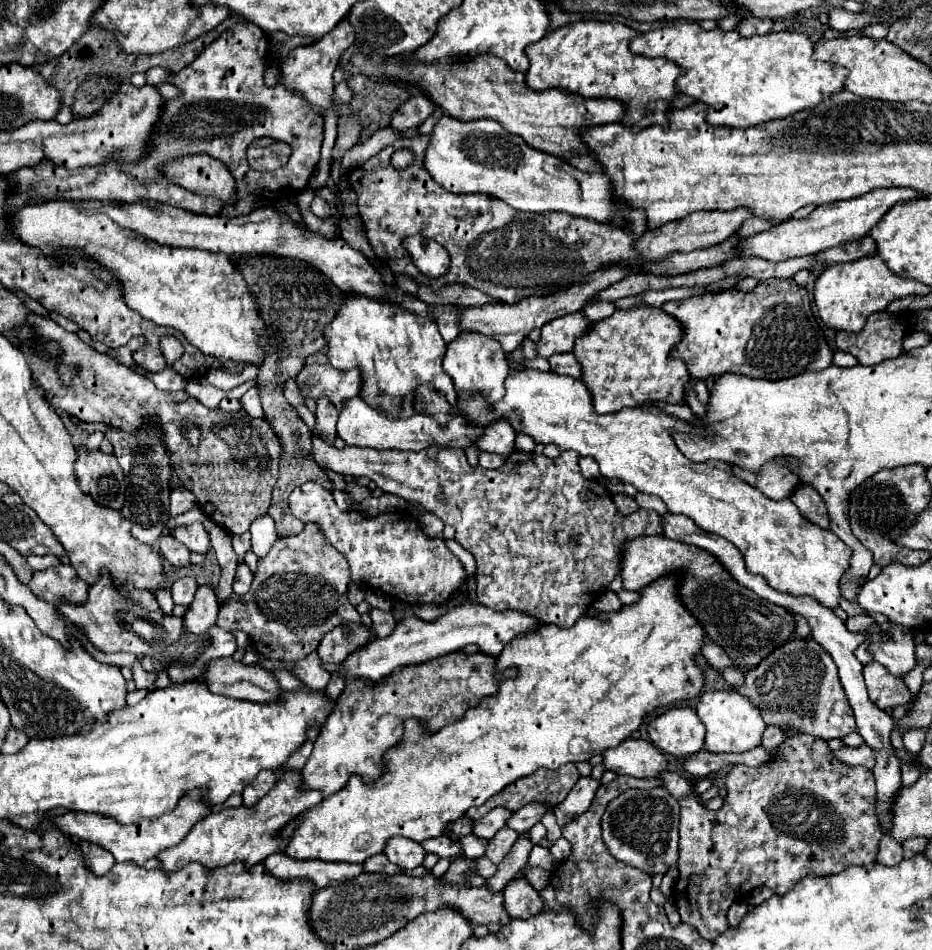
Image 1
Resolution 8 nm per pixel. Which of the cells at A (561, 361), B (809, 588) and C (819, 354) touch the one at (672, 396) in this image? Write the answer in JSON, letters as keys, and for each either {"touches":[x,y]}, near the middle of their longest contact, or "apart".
{"A":{"touches":[578,364]},"B":{"touches":[606,413]},"C":{"touches":[678,341]}}

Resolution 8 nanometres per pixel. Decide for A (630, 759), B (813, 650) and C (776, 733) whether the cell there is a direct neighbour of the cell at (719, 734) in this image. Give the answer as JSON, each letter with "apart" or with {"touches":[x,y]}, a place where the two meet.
{"A":"apart","B":{"touches":[754,704]},"C":{"touches":[763,734]}}

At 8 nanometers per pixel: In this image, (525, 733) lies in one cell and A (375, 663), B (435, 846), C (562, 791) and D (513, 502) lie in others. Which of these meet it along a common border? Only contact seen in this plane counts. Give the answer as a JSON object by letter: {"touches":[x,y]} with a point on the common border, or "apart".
{"A":{"touches":[516,637]},"B":{"touches":[434,837]},"C":{"touches":[518,780]},"D":{"touches":[564,627]}}

